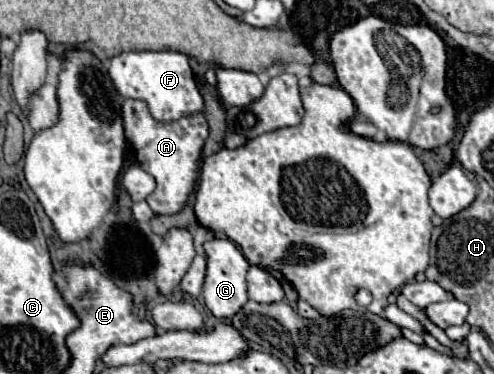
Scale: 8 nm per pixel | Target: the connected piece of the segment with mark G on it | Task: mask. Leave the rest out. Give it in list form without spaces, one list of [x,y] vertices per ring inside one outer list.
[[[215,238],[211,242],[205,242],[205,252],[207,252],[207,276],[203,284],[205,306],[215,318],[231,318],[247,302],[245,276],[249,270],[249,262],[241,254],[241,250],[231,240],[225,240],[225,238],[223,240]]]

